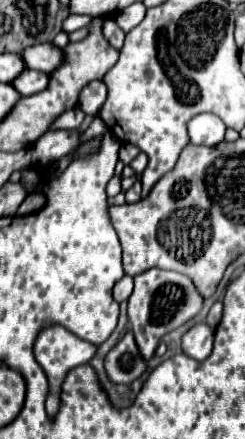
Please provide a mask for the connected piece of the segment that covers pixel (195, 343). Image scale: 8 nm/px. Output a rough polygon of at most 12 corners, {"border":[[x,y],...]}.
{"border":[[206,322],[182,336],[182,350],[194,360],[212,352],[214,330]]}

